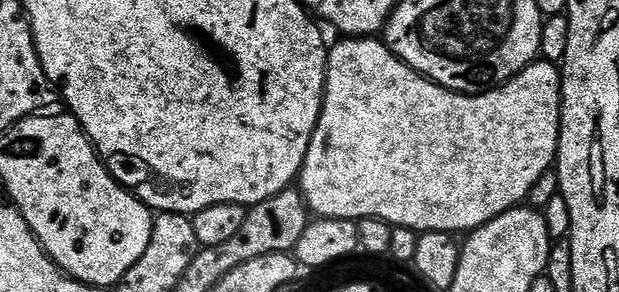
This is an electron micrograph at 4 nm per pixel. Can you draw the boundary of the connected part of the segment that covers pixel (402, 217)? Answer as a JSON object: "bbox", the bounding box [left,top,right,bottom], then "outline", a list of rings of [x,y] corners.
{"bbox":[299,38,561,234],"outline":[[[341,38],[338,39],[337,45],[329,48],[329,61],[327,62],[327,78],[325,79],[325,101],[321,107],[321,117],[315,126],[315,134],[311,138],[311,146],[307,150],[307,158],[305,164],[301,167],[299,177],[299,191],[305,197],[305,203],[308,204],[310,213],[314,217],[324,218],[327,220],[366,220],[368,216],[371,218],[379,218],[386,220],[392,224],[394,228],[412,228],[414,232],[420,234],[422,232],[452,232],[454,234],[468,234],[474,228],[481,228],[487,222],[491,222],[495,218],[499,218],[499,214],[503,214],[507,210],[518,207],[522,202],[528,201],[529,192],[535,186],[539,178],[542,178],[545,172],[550,171],[554,167],[557,159],[557,147],[559,146],[559,134],[561,133],[561,70],[556,64],[550,64],[547,60],[540,58],[527,65],[518,76],[513,76],[507,83],[502,84],[500,88],[491,88],[488,92],[479,92],[475,96],[467,96],[464,92],[452,92],[443,86],[436,84],[434,80],[429,80],[425,76],[420,76],[411,66],[407,66],[401,59],[391,51],[391,49],[377,38]]]}

